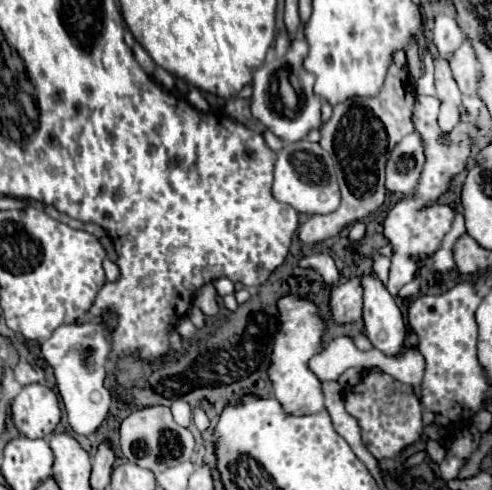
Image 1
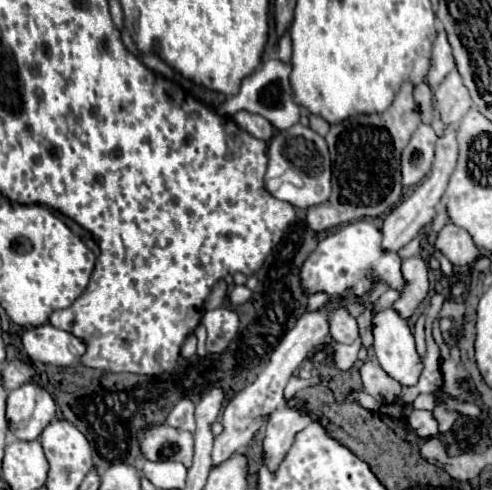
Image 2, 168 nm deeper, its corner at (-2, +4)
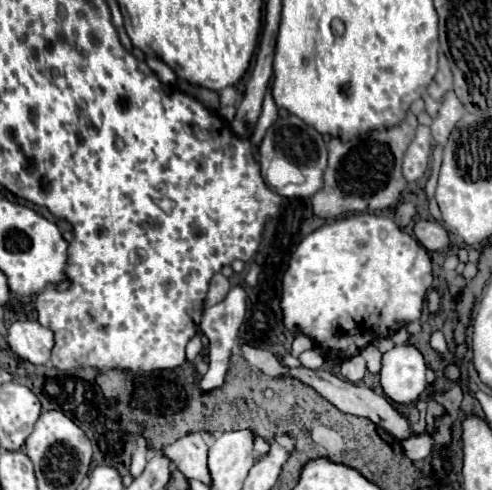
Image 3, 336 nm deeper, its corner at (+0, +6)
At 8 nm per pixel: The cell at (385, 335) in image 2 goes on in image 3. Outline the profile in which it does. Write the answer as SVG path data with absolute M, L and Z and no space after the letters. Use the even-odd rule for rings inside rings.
M411 343L395 345L381 359L381 385L391 401L411 405L427 389L427 365Z

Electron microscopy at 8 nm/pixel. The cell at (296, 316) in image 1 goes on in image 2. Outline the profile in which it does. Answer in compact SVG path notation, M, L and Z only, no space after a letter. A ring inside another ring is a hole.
M279 407L271 415L263 439L263 457L269 471L275 471L275 467L279 467L283 455L287 455L287 451L295 443L295 435L309 423L309 415L301 415L299 407Z

